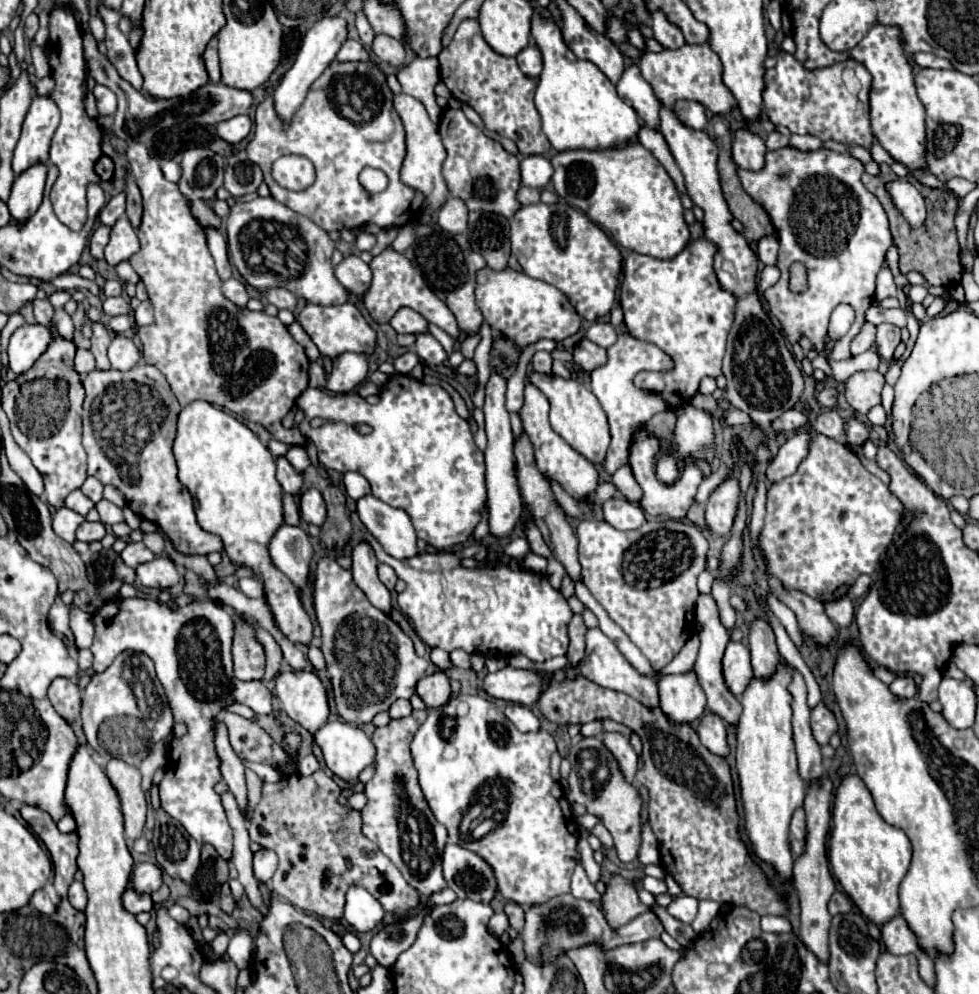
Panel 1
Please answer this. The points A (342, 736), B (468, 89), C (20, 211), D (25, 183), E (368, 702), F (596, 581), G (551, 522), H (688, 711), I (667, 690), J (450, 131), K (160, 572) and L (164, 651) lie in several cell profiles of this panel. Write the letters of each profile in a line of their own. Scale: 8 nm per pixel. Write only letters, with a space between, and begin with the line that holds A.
A
B
C D
E
F
G
H I
J
K
L

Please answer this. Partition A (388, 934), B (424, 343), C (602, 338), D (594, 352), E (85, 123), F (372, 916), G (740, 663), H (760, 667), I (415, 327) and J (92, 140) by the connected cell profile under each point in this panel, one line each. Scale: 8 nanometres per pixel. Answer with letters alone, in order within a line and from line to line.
A
B
C
D
E J
F
G
H
I

